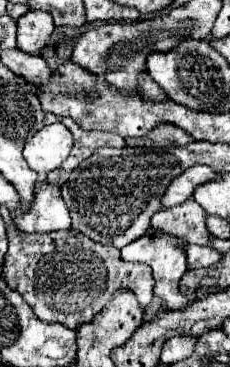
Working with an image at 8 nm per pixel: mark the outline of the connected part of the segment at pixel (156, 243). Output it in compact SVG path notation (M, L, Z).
M150 226L144 236L140 236L136 242L130 242L128 246L122 248L122 258L124 260L144 262L144 264L148 264L152 268L152 274L154 274L154 280L156 280L154 296L158 296L164 302L166 310L182 310L182 308L190 306L190 302L178 290L178 282L180 282L182 274L188 270L184 246L186 246L186 240L182 240L180 236L166 234L166 232L160 232L160 230Z

